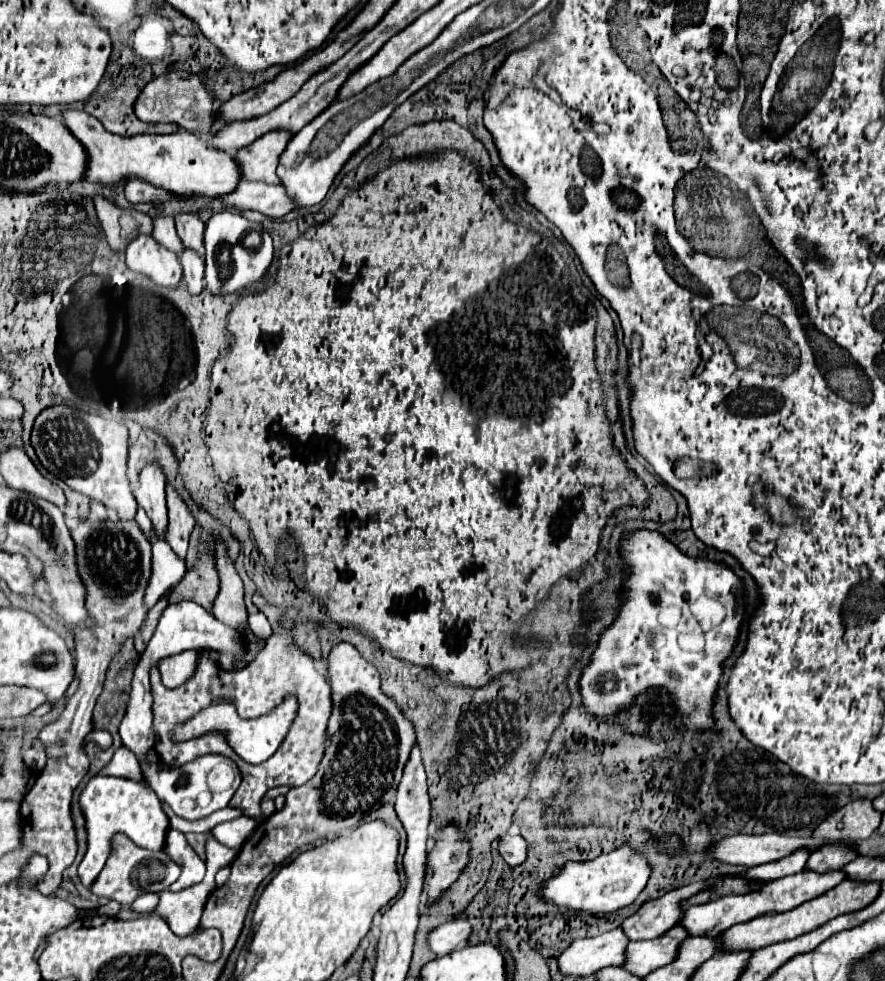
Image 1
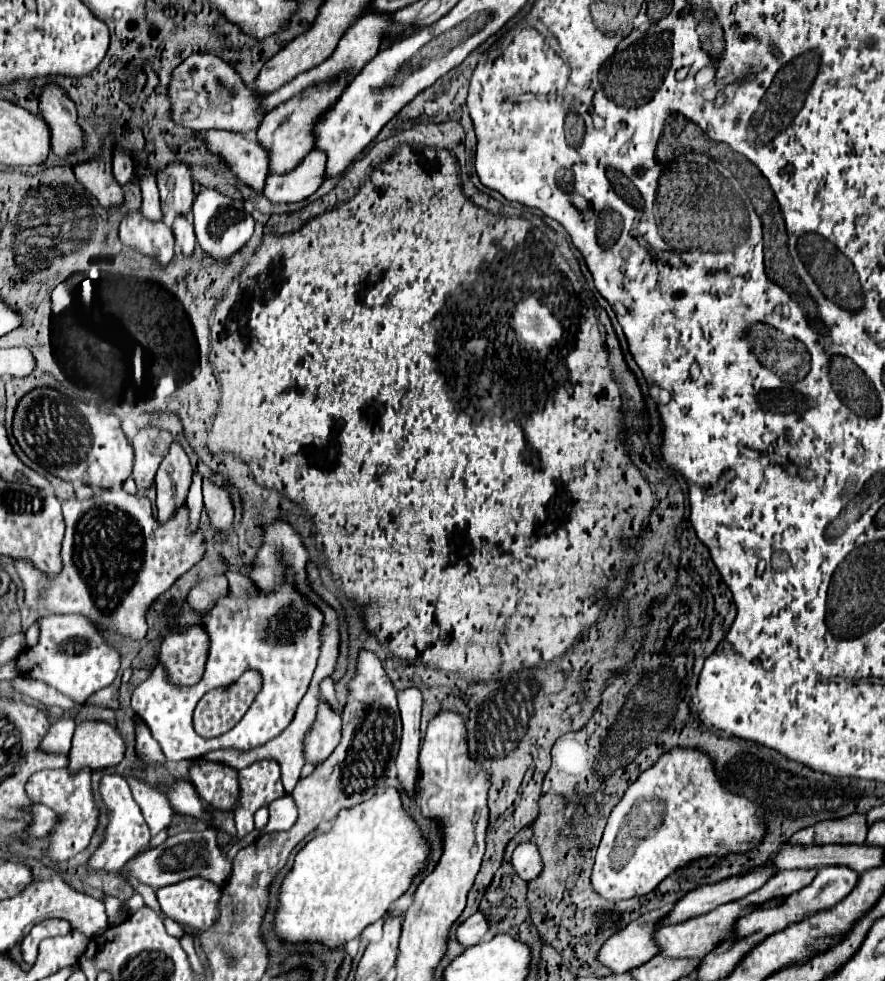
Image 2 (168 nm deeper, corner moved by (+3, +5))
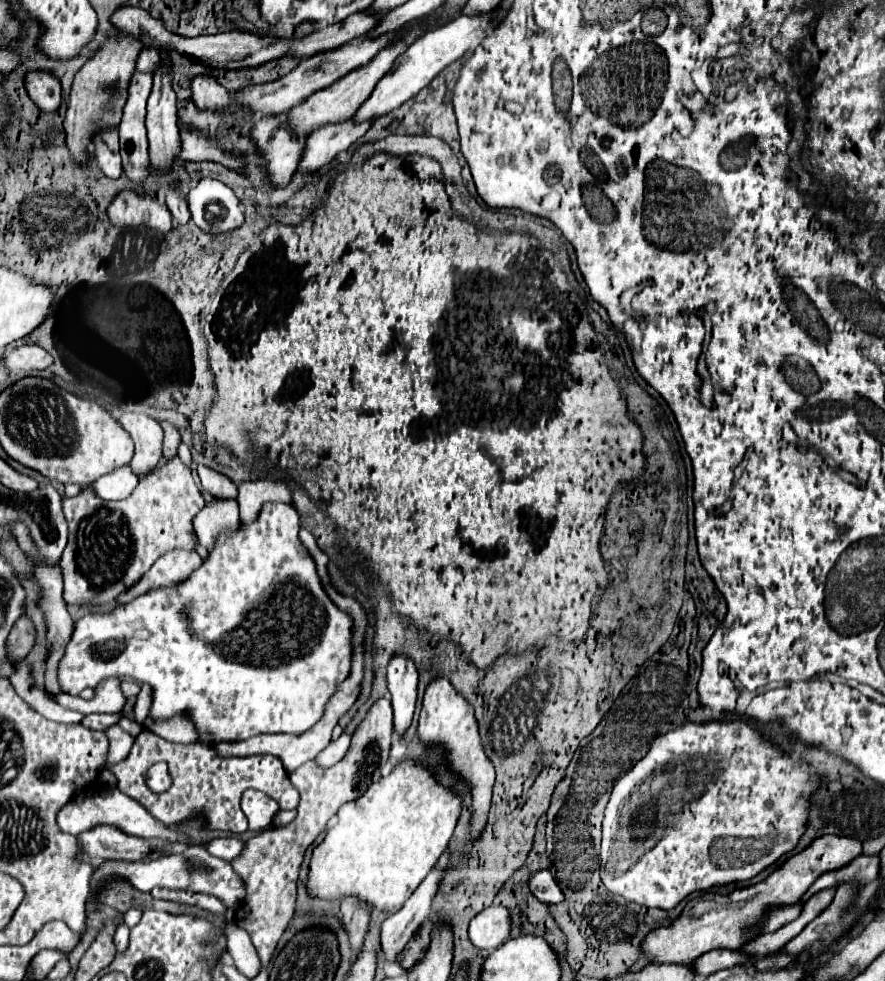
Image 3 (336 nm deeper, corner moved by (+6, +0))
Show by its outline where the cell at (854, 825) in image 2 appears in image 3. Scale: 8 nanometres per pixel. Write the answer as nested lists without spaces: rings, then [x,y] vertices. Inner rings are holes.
[[[840,835],[816,837],[806,849],[788,857],[778,869],[774,869],[764,881],[756,885],[734,889],[728,895],[706,893],[704,897],[690,899],[678,919],[670,921],[670,925],[650,931],[642,939],[640,955],[654,965],[662,965],[662,963],[686,965],[710,949],[722,949],[722,947],[738,949],[738,945],[744,945],[748,939],[754,937],[750,929],[762,919],[764,911],[770,905],[798,901],[822,873],[846,865],[848,861],[852,861],[852,857],[860,853],[862,853],[862,843],[858,839],[840,837]]]

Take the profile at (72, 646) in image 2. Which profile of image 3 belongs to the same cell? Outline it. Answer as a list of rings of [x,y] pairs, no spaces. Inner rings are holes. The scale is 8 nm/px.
[[[268,503],[264,505],[260,517],[252,525],[240,525],[236,533],[224,533],[218,539],[216,549],[210,553],[208,561],[202,563],[202,567],[192,573],[192,577],[182,583],[180,587],[160,587],[150,589],[148,593],[136,597],[132,603],[116,607],[110,615],[86,615],[74,623],[74,633],[66,645],[64,657],[58,663],[58,683],[64,693],[68,695],[80,695],[86,687],[96,687],[98,683],[110,679],[110,665],[128,665],[130,677],[138,683],[146,683],[152,687],[152,707],[150,715],[156,721],[170,721],[176,715],[186,713],[196,727],[198,743],[216,745],[220,741],[244,741],[260,733],[294,733],[300,735],[306,729],[310,729],[324,711],[324,705],[328,697],[334,693],[336,685],[344,681],[350,669],[350,617],[340,611],[324,593],[314,561],[310,553],[304,549],[304,545],[298,539],[300,519],[292,505],[286,503]]]

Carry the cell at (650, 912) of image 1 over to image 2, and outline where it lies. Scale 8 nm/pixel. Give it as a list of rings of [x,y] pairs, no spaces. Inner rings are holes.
[[[755,868],[755,872],[751,872],[751,874],[731,876],[731,878],[721,880],[721,882],[707,884],[707,886],[701,886],[697,890],[691,890],[675,902],[675,908],[663,920],[663,926],[685,922],[693,916],[711,912],[713,908],[717,908],[721,904],[745,898],[747,892],[761,888],[775,872],[777,872],[775,868]]]

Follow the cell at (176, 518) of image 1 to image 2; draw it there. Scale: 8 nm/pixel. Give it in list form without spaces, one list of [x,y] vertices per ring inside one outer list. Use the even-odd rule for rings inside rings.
[[[173,440],[169,454],[163,458],[155,482],[157,482],[157,510],[159,520],[165,522],[177,506],[183,504],[191,486],[193,468],[183,446]]]

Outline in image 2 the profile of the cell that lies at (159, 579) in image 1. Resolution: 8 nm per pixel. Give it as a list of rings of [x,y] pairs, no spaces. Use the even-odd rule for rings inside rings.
[[[193,472],[193,482],[189,488],[189,496],[187,496],[187,504],[191,510],[191,530],[197,528],[199,518],[201,518],[201,506],[203,506],[203,496],[201,496],[201,474]]]

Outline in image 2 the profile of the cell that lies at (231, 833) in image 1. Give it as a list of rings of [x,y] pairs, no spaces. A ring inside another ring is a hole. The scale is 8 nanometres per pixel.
[[[207,828],[203,832],[181,832],[181,834],[169,836],[161,846],[135,856],[127,864],[127,870],[131,876],[139,878],[143,884],[151,886],[153,890],[161,888],[161,886],[177,884],[187,878],[203,878],[203,880],[209,880],[217,886],[223,886],[225,880],[231,878],[233,864],[225,852],[217,850],[215,836],[217,834],[213,828]]]

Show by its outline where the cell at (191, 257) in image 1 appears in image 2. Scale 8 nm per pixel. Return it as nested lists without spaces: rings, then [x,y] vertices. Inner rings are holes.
[[[177,216],[173,222],[173,234],[175,234],[175,250],[182,252],[184,256],[191,256],[195,248],[195,232],[189,216]]]

